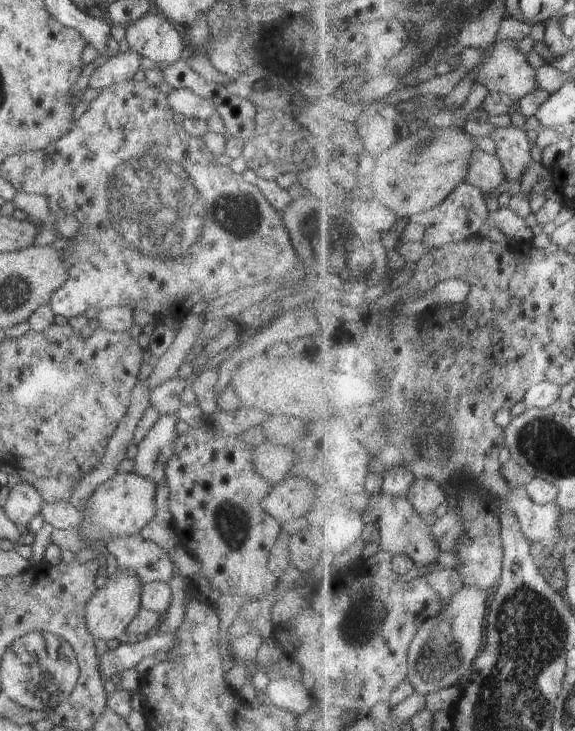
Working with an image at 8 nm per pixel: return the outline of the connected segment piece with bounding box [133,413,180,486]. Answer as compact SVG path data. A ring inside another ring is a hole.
M174 413L162 415L137 446L133 471L156 486L166 483L165 469L174 455L173 445L178 436L176 424L179 420Z

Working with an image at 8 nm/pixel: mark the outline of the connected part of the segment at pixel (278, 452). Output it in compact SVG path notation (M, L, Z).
M262 442L252 450L253 468L268 483L280 483L291 474L294 456L289 448Z

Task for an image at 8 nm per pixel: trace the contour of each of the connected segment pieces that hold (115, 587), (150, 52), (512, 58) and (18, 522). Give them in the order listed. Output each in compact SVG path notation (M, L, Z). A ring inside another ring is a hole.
M120 571L107 580L107 584L90 598L85 607L85 626L94 639L111 642L124 640L126 631L140 610L142 584L127 571Z
M150 11L125 26L125 37L130 50L163 67L175 64L183 56L185 42L176 29L166 17Z
M502 40L492 55L475 66L471 72L475 81L484 84L490 92L508 94L512 99L524 100L527 94L539 89L536 69L518 46L518 41Z
M23 482L10 489L10 497L3 510L14 525L27 530L30 521L41 514L43 504L44 500L34 486Z

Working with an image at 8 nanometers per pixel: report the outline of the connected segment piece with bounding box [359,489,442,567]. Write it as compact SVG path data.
M379 489L368 496L370 502L360 510L362 513L359 521L371 521L379 527L379 548L389 551L393 556L406 554L416 561L419 567L438 564L438 558L442 556L440 544L434 538L431 528L427 525L423 515L416 510L416 506L406 496L392 496L386 490Z

